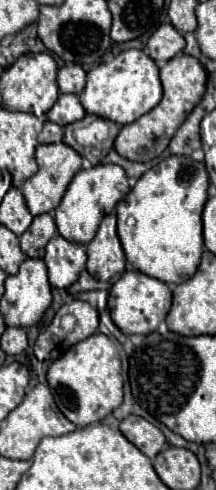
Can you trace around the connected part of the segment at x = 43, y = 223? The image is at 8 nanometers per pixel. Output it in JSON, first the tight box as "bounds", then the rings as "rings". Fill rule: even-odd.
{"bounds":[21,213,57,259],"rings":[[[49,213],[37,215],[29,225],[29,229],[21,235],[21,251],[27,257],[41,259],[45,255],[45,245],[49,239],[53,239],[53,235],[57,235],[53,217]]]}

